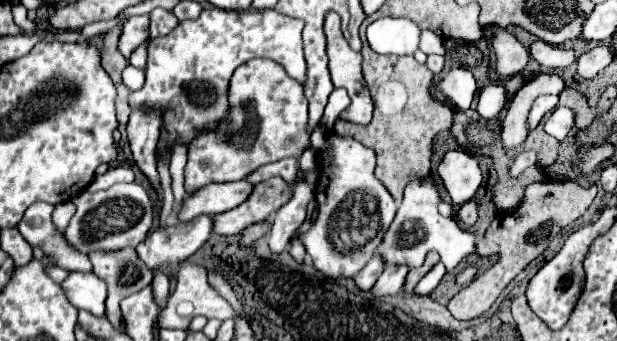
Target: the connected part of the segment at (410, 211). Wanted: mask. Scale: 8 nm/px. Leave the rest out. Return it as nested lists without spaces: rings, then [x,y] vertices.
[[[432,178],[426,182],[410,182],[404,190],[404,198],[398,206],[398,214],[394,222],[390,224],[382,244],[376,248],[376,254],[384,260],[386,266],[408,266],[408,268],[418,268],[422,266],[426,254],[430,250],[438,250],[442,256],[442,264],[450,272],[452,268],[458,266],[458,262],[472,254],[476,248],[476,234],[458,228],[454,220],[448,220],[438,214],[438,186],[434,184]]]

